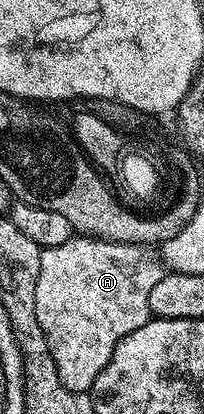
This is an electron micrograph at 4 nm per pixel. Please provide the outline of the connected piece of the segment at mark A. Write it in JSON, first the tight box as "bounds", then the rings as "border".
{"bounds":[35,236,167,396],"border":[[[74,236],[74,238],[67,240],[63,244],[48,246],[42,249],[39,268],[41,269],[39,280],[35,280],[35,316],[39,316],[39,324],[47,336],[47,344],[51,348],[51,356],[55,356],[55,368],[59,368],[59,380],[63,380],[63,388],[67,388],[72,394],[78,396],[84,395],[84,390],[85,393],[92,391],[99,372],[103,372],[103,368],[107,368],[107,364],[111,360],[111,356],[115,352],[119,340],[123,340],[131,332],[143,328],[143,324],[149,322],[151,317],[149,297],[152,296],[153,289],[160,284],[161,277],[164,276],[165,272],[167,273],[166,263],[156,249],[148,246],[139,246],[135,243],[106,242],[102,238],[90,236]]]}

